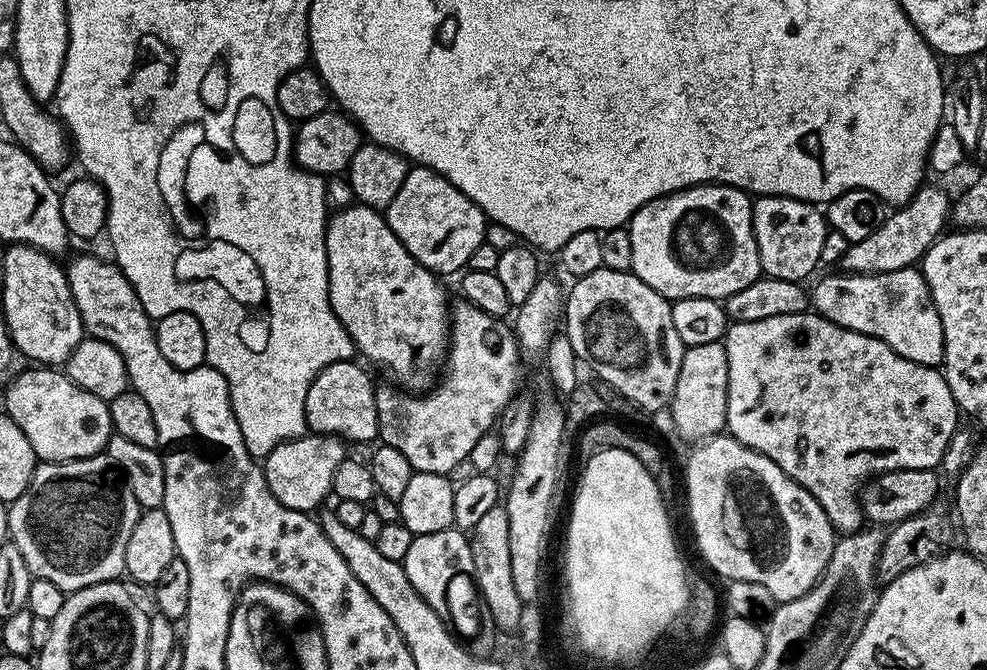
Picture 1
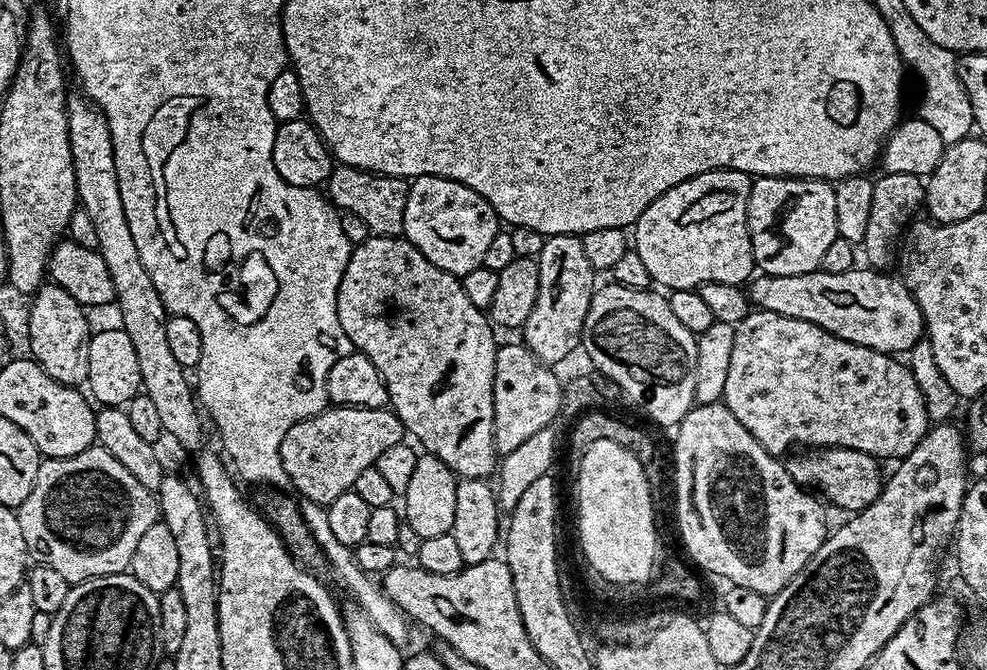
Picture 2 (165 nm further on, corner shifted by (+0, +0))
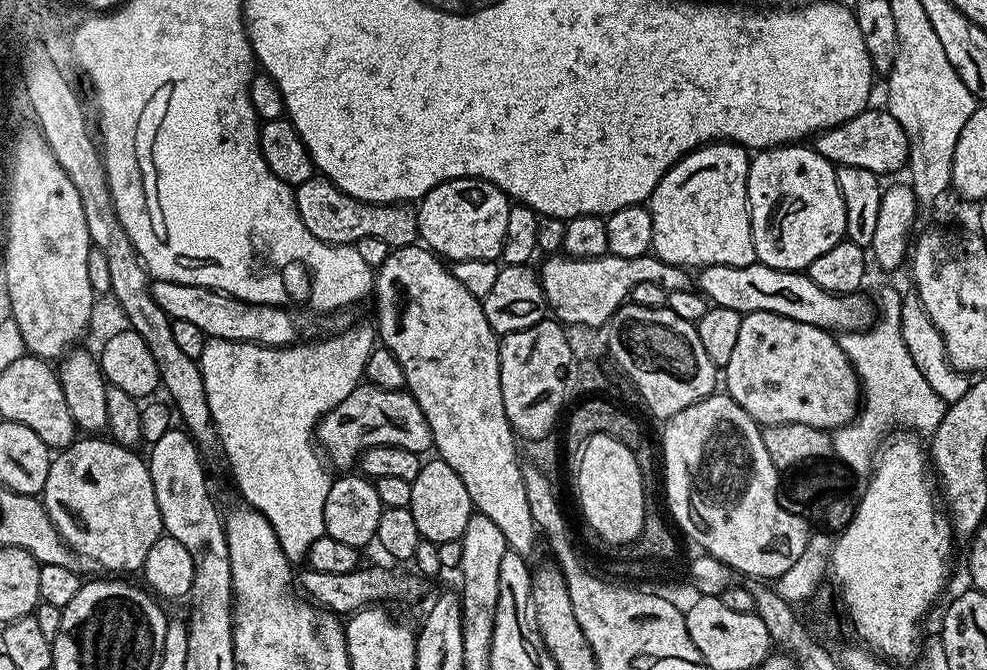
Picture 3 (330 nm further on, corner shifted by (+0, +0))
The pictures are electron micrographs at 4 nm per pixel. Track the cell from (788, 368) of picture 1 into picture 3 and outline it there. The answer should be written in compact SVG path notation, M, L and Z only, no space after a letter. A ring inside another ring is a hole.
M750 312L744 316L734 354L722 369L722 384L728 387L725 388L727 395L761 426L802 422L802 426L835 430L851 424L862 404L860 379L852 369L850 358L846 358L839 339L827 328L810 326L773 312Z

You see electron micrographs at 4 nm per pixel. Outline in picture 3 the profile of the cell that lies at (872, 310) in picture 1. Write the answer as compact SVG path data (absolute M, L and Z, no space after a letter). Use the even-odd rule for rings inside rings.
M759 262L750 266L722 266L715 264L701 268L698 272L698 288L715 306L726 306L741 314L750 312L773 312L810 326L829 330L859 330L868 327L874 319L874 304L864 294L835 296L833 292L822 290L803 271L787 272L771 268Z

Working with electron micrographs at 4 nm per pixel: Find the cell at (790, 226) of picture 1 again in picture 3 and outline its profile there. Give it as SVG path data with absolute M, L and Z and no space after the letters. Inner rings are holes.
M800 142L766 148L751 157L748 165L748 213L759 263L787 272L807 270L814 258L822 258L826 250L845 239L846 206L842 202L842 190L838 186L836 169L837 165L822 158L822 154L818 154L815 147L805 146Z

